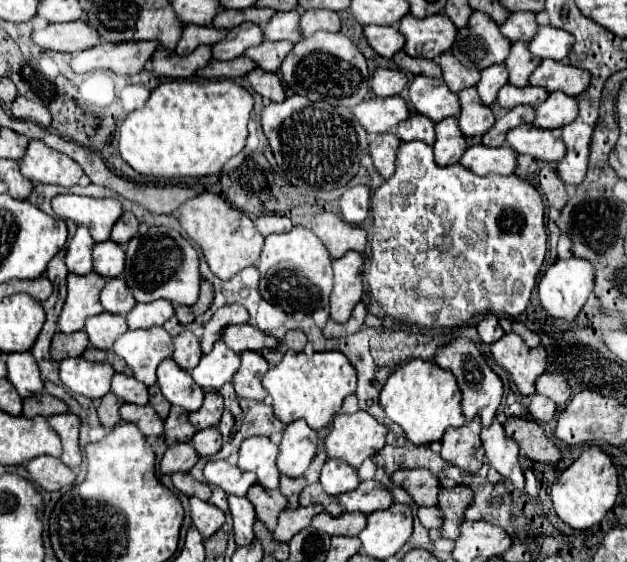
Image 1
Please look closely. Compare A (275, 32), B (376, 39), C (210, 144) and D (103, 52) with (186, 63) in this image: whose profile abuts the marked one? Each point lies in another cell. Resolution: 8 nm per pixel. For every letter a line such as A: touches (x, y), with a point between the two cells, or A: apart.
A: apart
B: apart
C: touches (183, 78)
D: touches (152, 55)

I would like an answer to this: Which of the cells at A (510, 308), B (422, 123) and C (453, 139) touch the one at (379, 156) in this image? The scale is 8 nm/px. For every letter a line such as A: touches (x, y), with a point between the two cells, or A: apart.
A: touches (395, 162)
B: touches (398, 136)
C: apart

